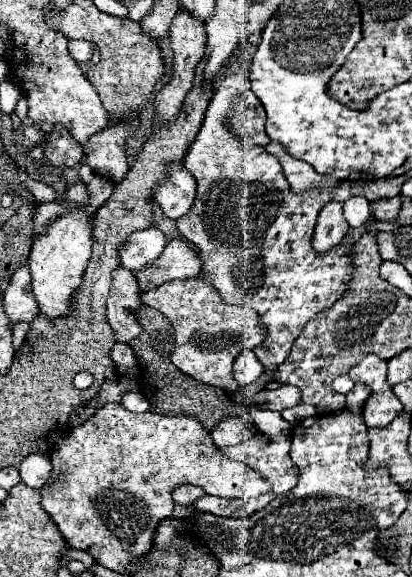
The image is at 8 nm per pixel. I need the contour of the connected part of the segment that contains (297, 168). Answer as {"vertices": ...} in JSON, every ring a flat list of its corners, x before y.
{"vertices":[[287,153,279,157,285,177,291,185,293,193,303,193,309,189,335,189,339,185,339,179,335,177,325,177,325,175,317,175,315,169,303,161,297,161,293,157,289,157]]}

